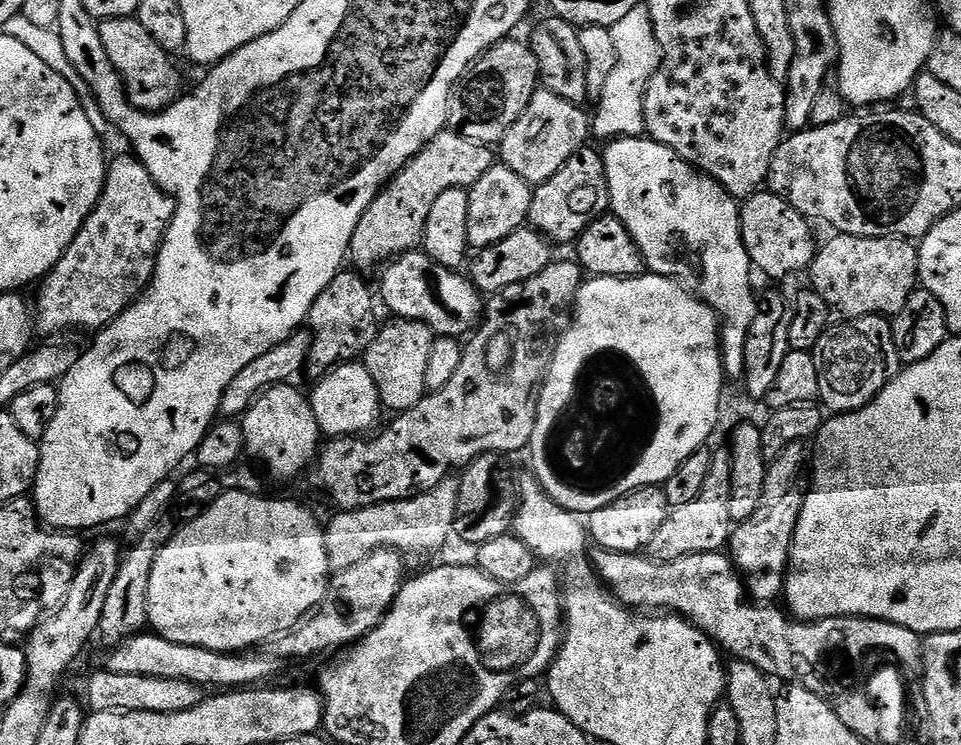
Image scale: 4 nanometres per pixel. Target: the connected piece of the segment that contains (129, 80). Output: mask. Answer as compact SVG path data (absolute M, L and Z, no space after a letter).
M130 16L105 20L100 24L102 46L106 46L106 54L110 54L110 62L118 70L128 92L128 101L142 112L158 113L170 107L182 95L180 89L180 72L172 65L173 57L137 20Z

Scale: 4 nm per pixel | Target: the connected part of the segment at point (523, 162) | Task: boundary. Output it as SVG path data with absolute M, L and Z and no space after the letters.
M537 90L534 98L530 98L530 106L526 106L526 110L522 110L522 118L518 118L518 122L514 122L514 126L510 126L510 130L506 130L506 134L500 139L499 163L514 170L514 174L519 174L527 184L533 186L554 178L554 174L558 174L558 170L562 170L562 166L566 166L566 162L570 162L570 158L574 158L577 150L589 143L590 116L584 111L585 109L581 105L566 102L566 98L558 98L558 94L547 90Z

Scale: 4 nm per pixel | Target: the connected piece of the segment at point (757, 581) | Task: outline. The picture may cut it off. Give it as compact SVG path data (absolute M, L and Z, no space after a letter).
M794 490L778 502L765 502L750 518L739 521L733 527L730 541L732 562L744 578L747 595L757 604L768 606L783 597L784 578L788 575L788 555L798 518L802 514L804 497L803 491Z

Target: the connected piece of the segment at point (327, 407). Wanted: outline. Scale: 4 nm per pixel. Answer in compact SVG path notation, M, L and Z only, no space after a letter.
M363 363L339 364L331 372L319 377L315 384L316 389L310 392L310 399L314 418L318 418L318 426L325 437L339 438L368 434L381 423L382 405L378 386L374 386L374 378L370 378Z

